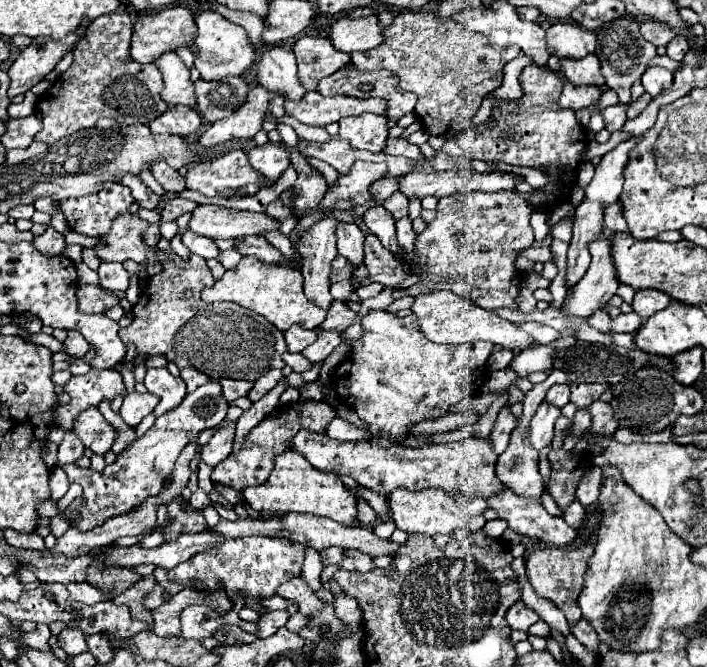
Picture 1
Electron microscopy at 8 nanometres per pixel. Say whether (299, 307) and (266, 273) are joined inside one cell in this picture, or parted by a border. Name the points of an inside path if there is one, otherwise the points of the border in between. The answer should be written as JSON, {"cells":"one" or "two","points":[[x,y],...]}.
{"cells":"one","points":[[290,308]]}

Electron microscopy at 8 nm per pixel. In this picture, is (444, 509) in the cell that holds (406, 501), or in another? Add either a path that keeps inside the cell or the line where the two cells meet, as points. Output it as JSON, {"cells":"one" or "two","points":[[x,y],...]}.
{"cells":"one","points":[[424,506]]}

